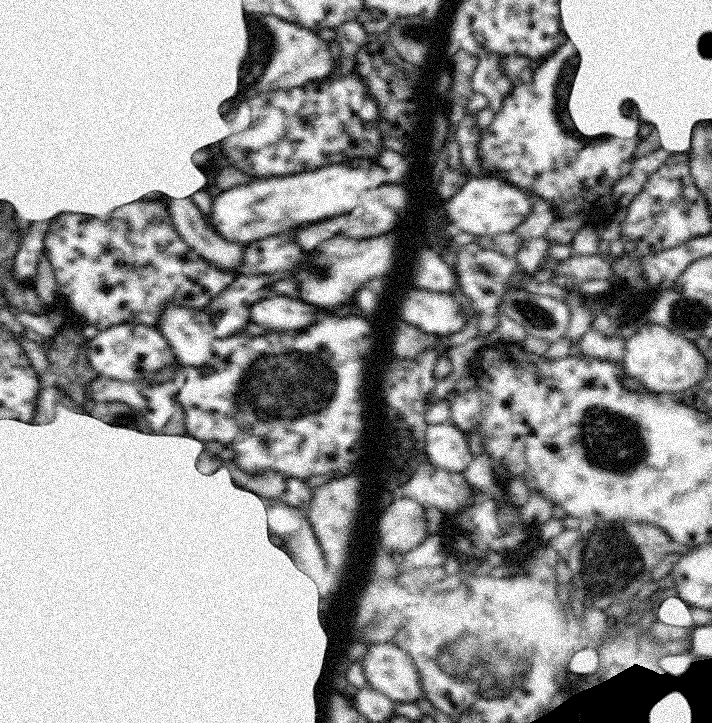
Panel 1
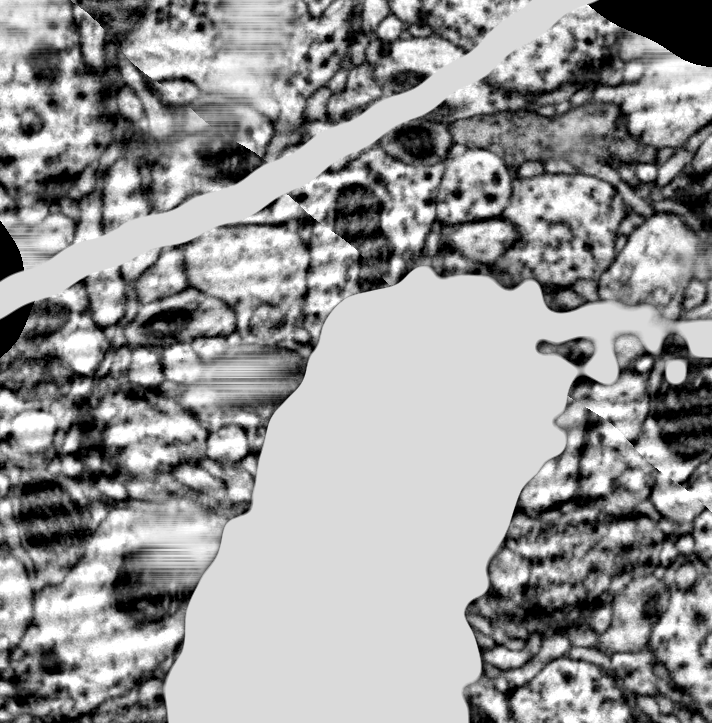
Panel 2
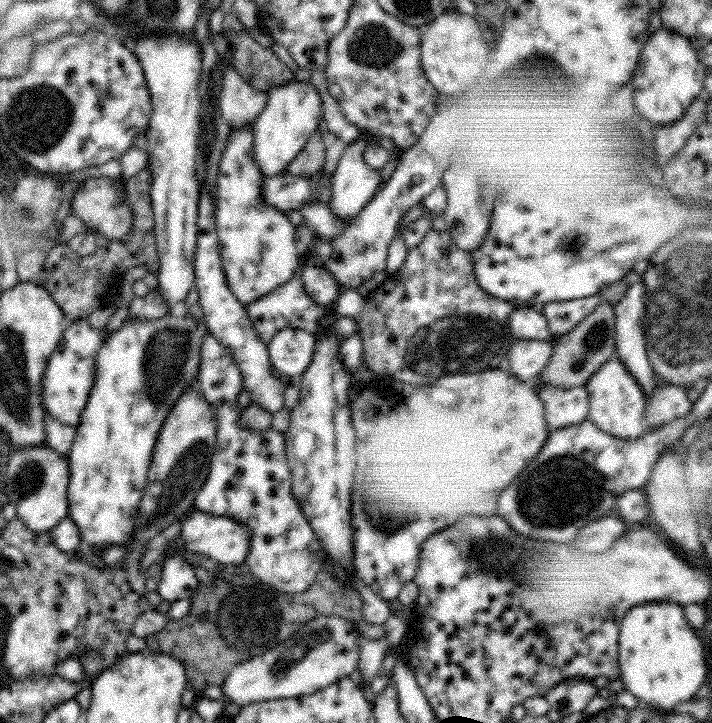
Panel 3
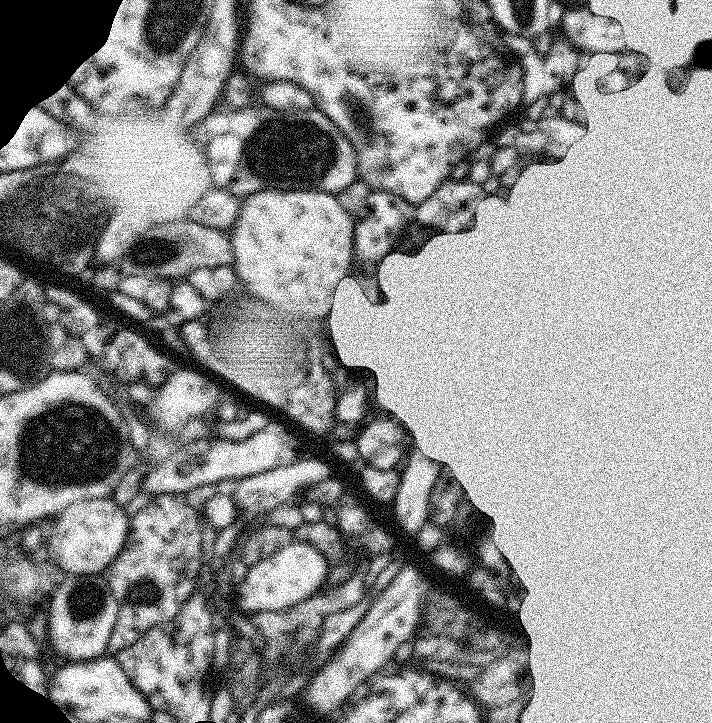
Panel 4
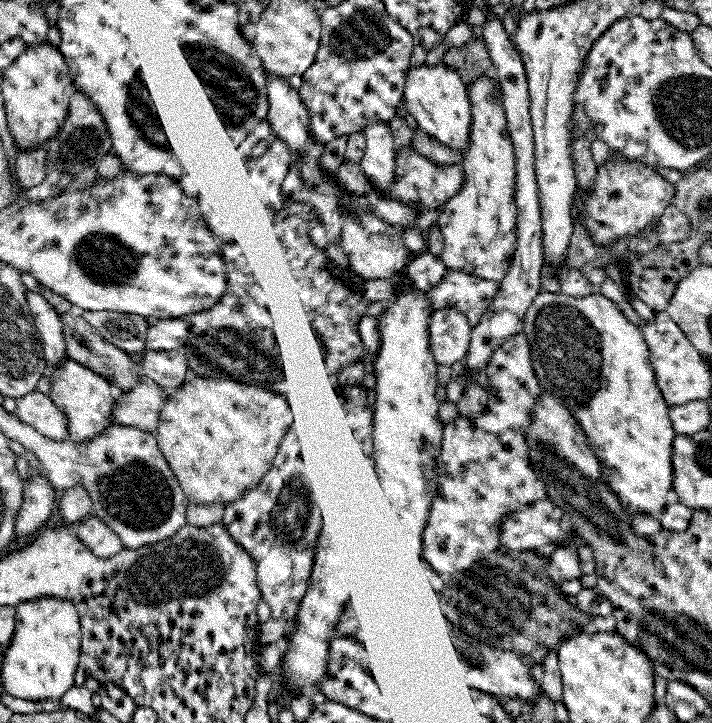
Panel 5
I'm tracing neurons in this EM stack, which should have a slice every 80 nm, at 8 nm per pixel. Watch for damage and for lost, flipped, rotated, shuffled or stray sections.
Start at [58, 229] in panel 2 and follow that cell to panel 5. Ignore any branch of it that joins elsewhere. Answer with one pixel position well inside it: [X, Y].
[35, 411]

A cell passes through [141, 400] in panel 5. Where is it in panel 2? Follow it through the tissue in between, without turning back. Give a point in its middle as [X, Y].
[163, 278]

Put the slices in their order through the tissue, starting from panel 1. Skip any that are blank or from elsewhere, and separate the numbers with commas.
1, 2, 4, 3, 5

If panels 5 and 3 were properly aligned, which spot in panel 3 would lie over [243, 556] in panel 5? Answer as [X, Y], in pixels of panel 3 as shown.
[434, 539]

